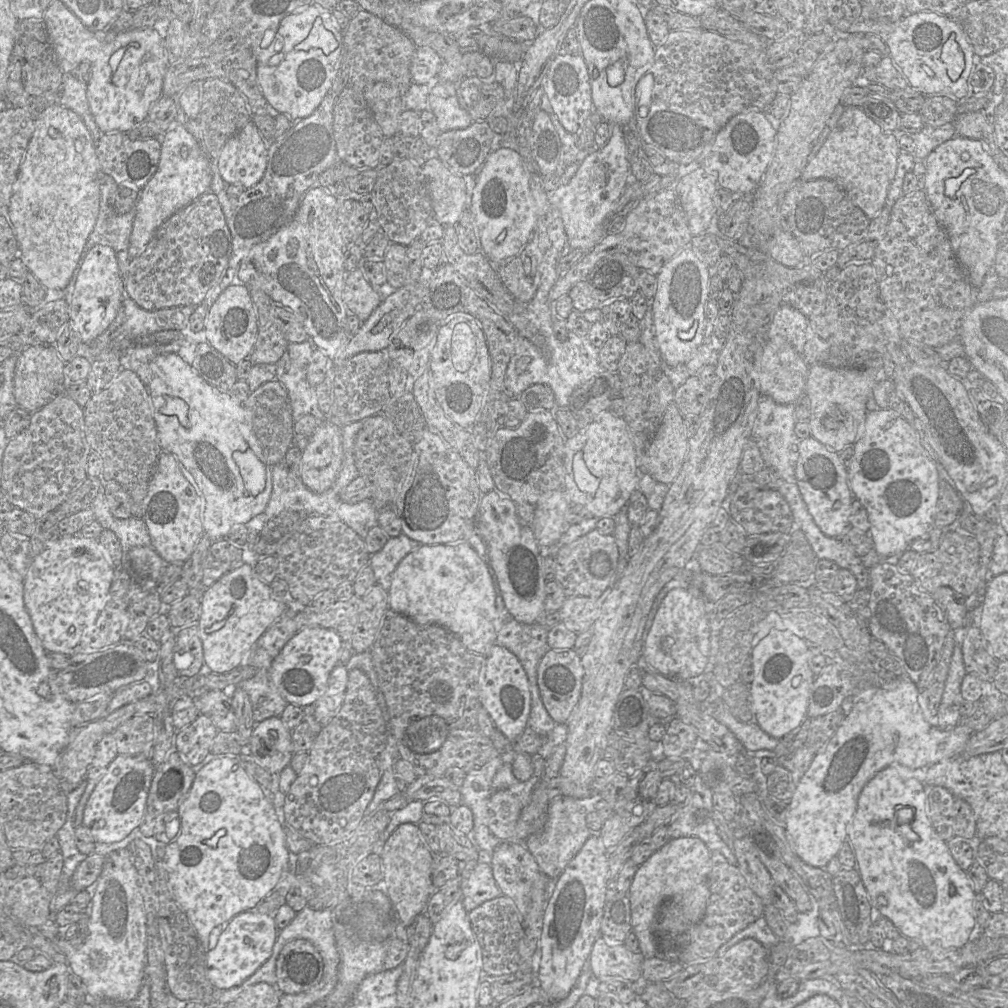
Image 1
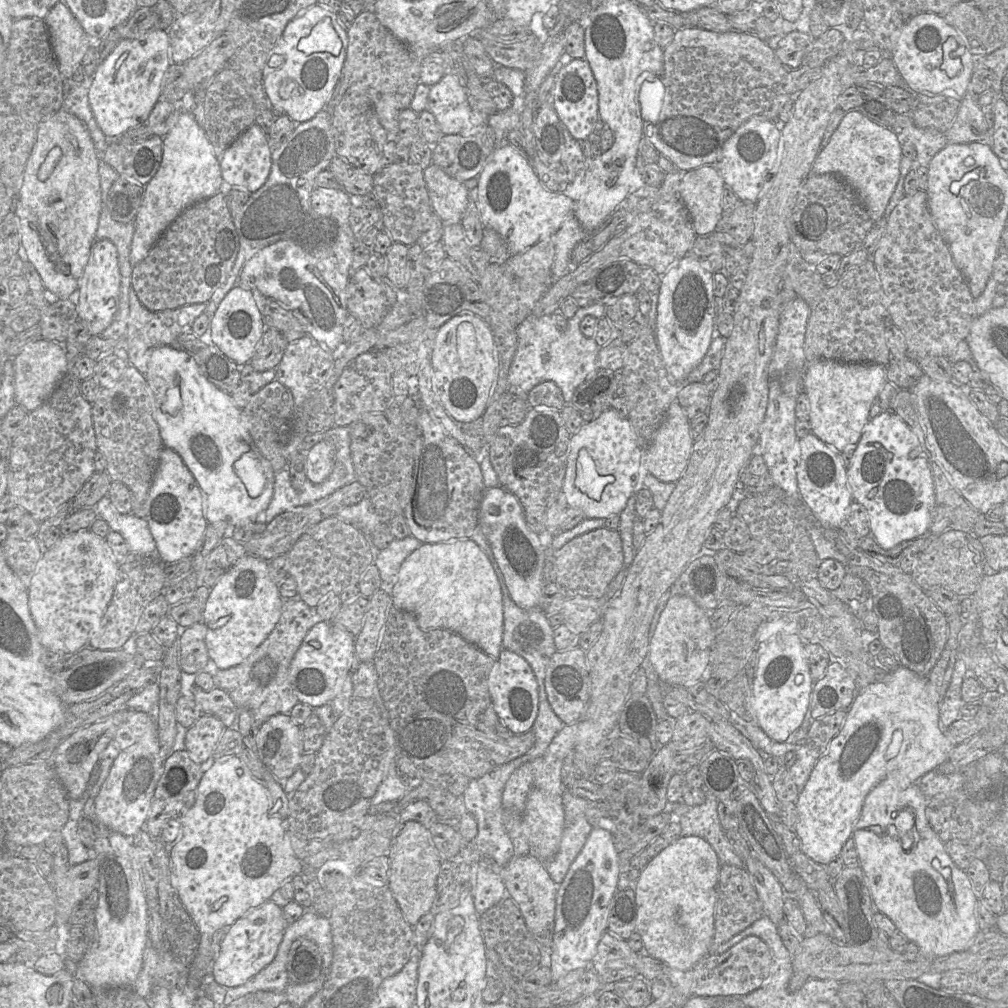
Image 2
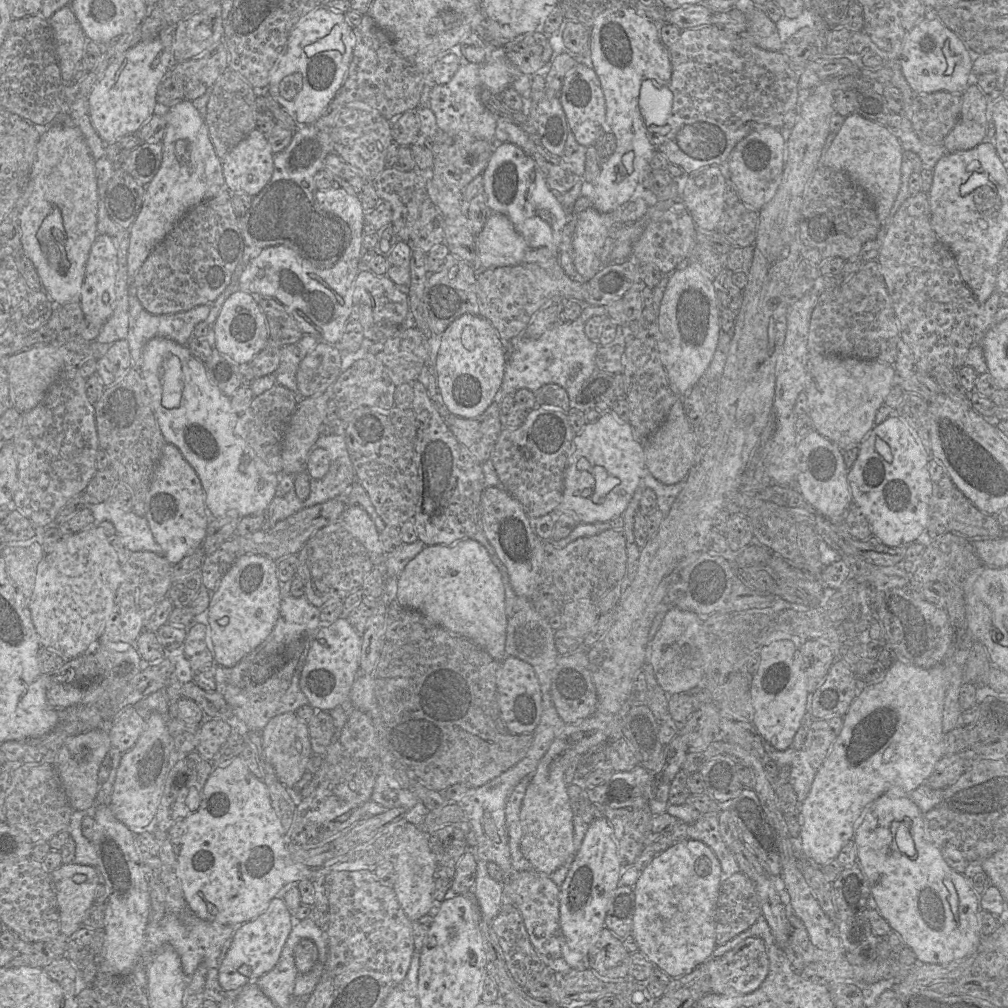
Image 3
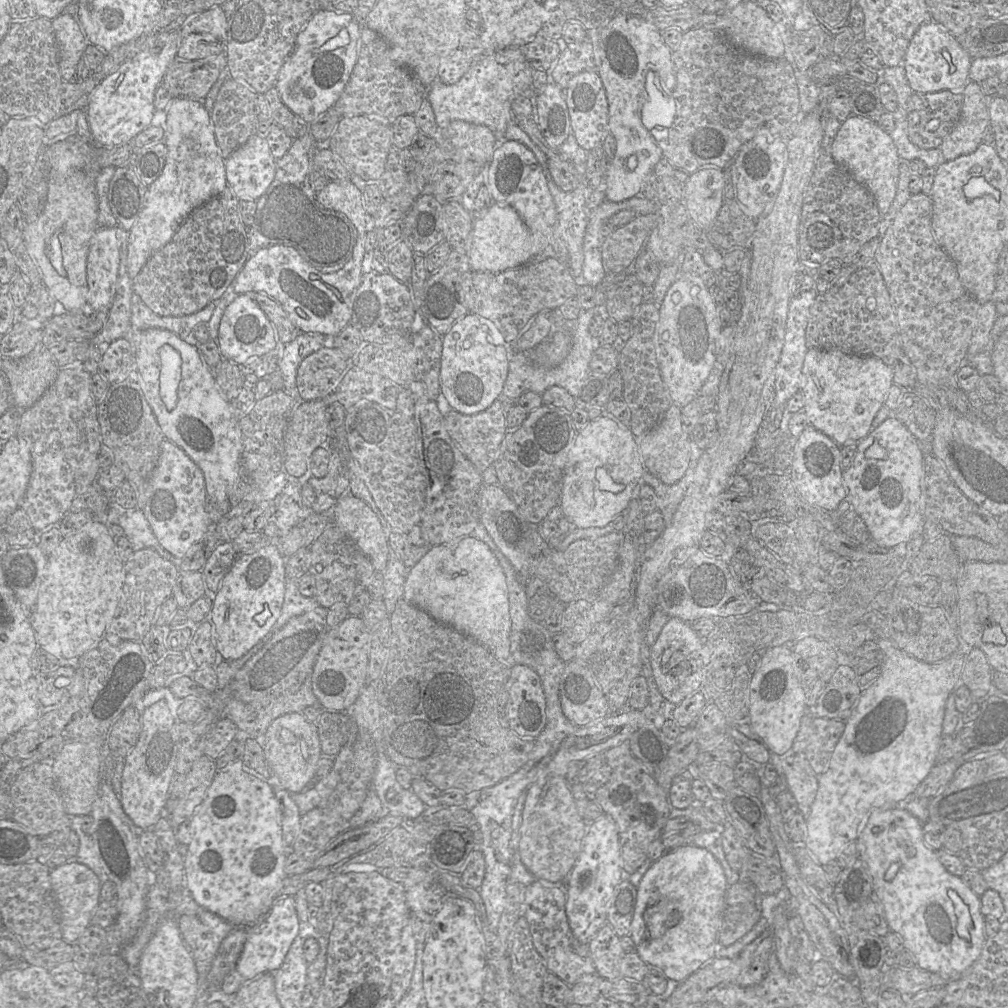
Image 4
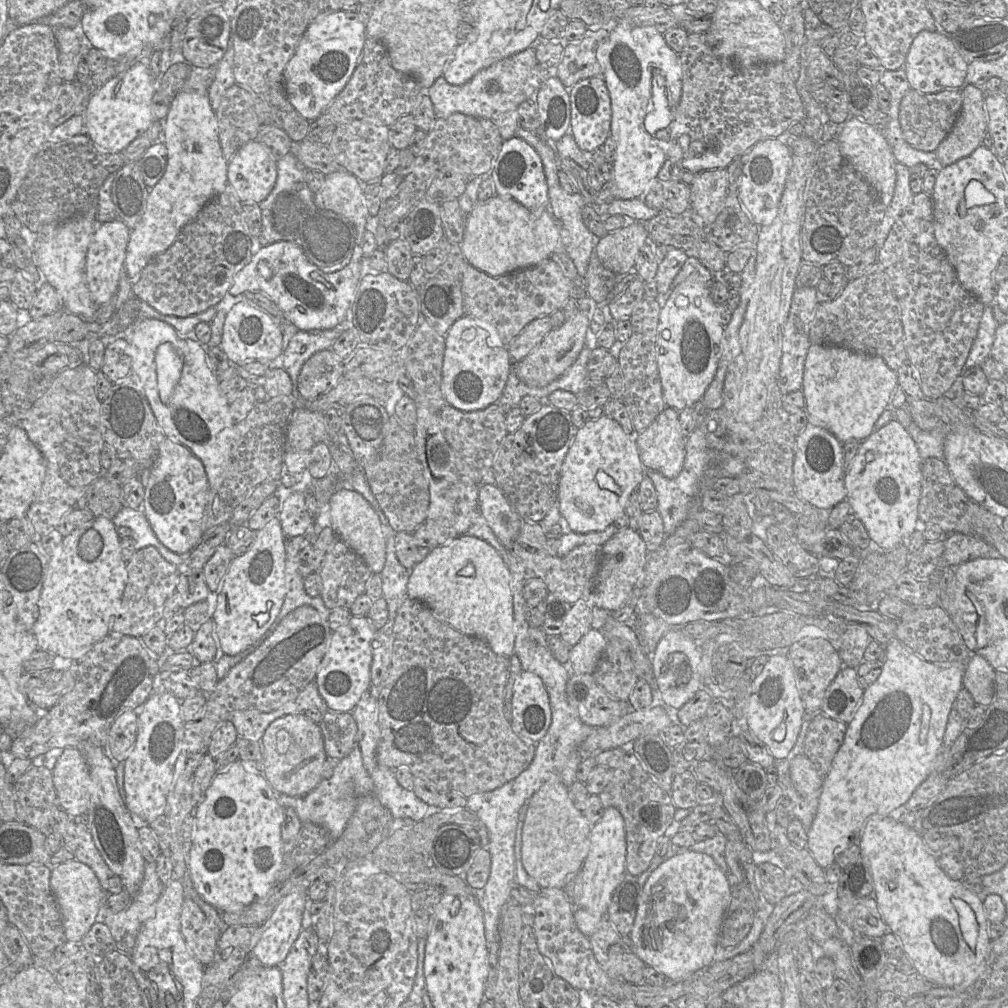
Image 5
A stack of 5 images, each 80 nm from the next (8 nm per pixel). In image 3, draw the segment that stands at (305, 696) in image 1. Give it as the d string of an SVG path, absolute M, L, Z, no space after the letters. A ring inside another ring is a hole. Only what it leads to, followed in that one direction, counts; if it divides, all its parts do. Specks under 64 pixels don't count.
M340 617L332 624L322 624L310 639L299 671L299 685L316 710L330 711L350 700L353 683L360 674L362 635L347 618Z

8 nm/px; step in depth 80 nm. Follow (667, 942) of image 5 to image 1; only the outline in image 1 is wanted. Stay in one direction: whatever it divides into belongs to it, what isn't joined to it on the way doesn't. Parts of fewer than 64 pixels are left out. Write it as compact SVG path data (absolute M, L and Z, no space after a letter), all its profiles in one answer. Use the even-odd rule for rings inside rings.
M698 837L670 839L656 850L650 858L638 867L628 890L632 927L636 934L640 951L645 958L665 956L657 936L656 925L661 906L668 900L676 901L682 907L685 918L699 922L705 915L710 896L709 873L712 868L711 851Z

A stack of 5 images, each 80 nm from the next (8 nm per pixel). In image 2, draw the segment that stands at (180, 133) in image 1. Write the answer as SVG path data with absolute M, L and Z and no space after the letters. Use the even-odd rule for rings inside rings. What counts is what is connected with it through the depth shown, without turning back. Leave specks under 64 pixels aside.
M179 112L174 127L163 137L163 155L156 175L145 187L145 194L134 220L134 235L130 253L132 266L142 262L169 225L188 207L208 199L218 192L224 192L219 158L213 153L204 129L195 121L192 113Z

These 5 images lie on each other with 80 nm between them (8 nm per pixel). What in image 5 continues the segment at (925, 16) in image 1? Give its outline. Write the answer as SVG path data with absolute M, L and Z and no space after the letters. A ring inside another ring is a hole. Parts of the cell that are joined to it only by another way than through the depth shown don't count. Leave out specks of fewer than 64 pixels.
M921 31L910 47L904 67L912 89L932 94L946 89L963 89L968 65L949 36L940 31Z

